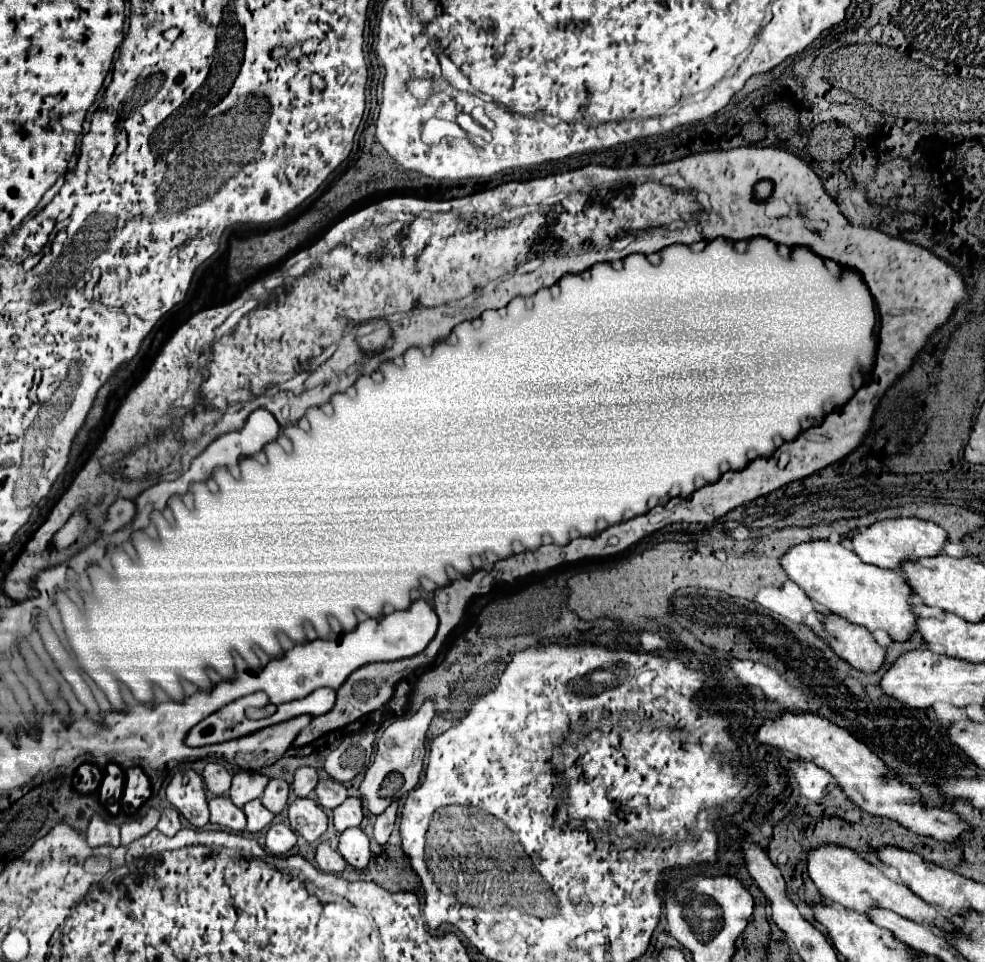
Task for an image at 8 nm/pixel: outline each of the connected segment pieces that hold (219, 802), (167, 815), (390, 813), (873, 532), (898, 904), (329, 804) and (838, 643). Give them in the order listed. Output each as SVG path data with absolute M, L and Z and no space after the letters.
M216 796L210 800L210 822L236 832L246 828L244 812L238 806L234 806L234 802L228 796Z
M166 808L162 812L162 818L158 822L158 830L166 836L174 836L178 830L182 828L182 822L180 822L180 814L176 808Z
M392 802L392 806L388 806L388 810L384 810L384 814L378 814L376 816L376 822L374 822L374 838L380 844L386 844L388 838L390 838L390 832L392 832L394 820L396 820L396 810L398 810L398 802Z
M890 518L874 522L864 530L856 530L850 538L854 554L858 554L866 564L880 568L898 568L904 560L916 560L920 556L936 556L942 552L946 542L946 532L934 522L920 518Z
M822 844L818 848L808 850L808 876L812 878L812 882L816 884L816 888L820 890L822 896L826 896L832 902L838 902L850 910L856 910L860 914L866 914L866 910L872 906L882 906L882 908L894 910L900 916L910 918L916 924L924 924L936 932L938 930L946 932L946 930L956 928L952 922L948 922L946 916L938 914L930 904L926 904L922 898L918 898L910 888L886 878L878 866L866 862L858 852L854 852L846 846Z
M326 778L326 780L318 782L316 794L318 794L318 804L322 808L332 810L332 808L340 806L348 798L348 788L342 782L338 784L334 778Z
M826 614L822 618L822 630L832 652L850 662L854 668L874 672L884 662L884 648L864 626L856 626L836 614Z

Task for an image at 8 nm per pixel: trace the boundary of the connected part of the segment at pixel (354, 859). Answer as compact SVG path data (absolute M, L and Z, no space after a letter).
M360 826L348 828L340 834L340 844L338 852L344 856L348 864L354 868L364 868L370 860L370 846L368 846L368 836L362 832Z

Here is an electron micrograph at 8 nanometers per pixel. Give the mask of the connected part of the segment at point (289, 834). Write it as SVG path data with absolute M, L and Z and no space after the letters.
M270 824L266 832L266 848L270 854L286 854L296 844L296 834L286 824Z

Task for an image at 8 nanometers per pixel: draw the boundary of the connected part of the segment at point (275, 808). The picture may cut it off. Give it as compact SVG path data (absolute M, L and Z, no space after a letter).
M272 778L260 800L272 814L278 814L284 810L286 802L288 802L288 792L290 792L290 784L286 780Z

